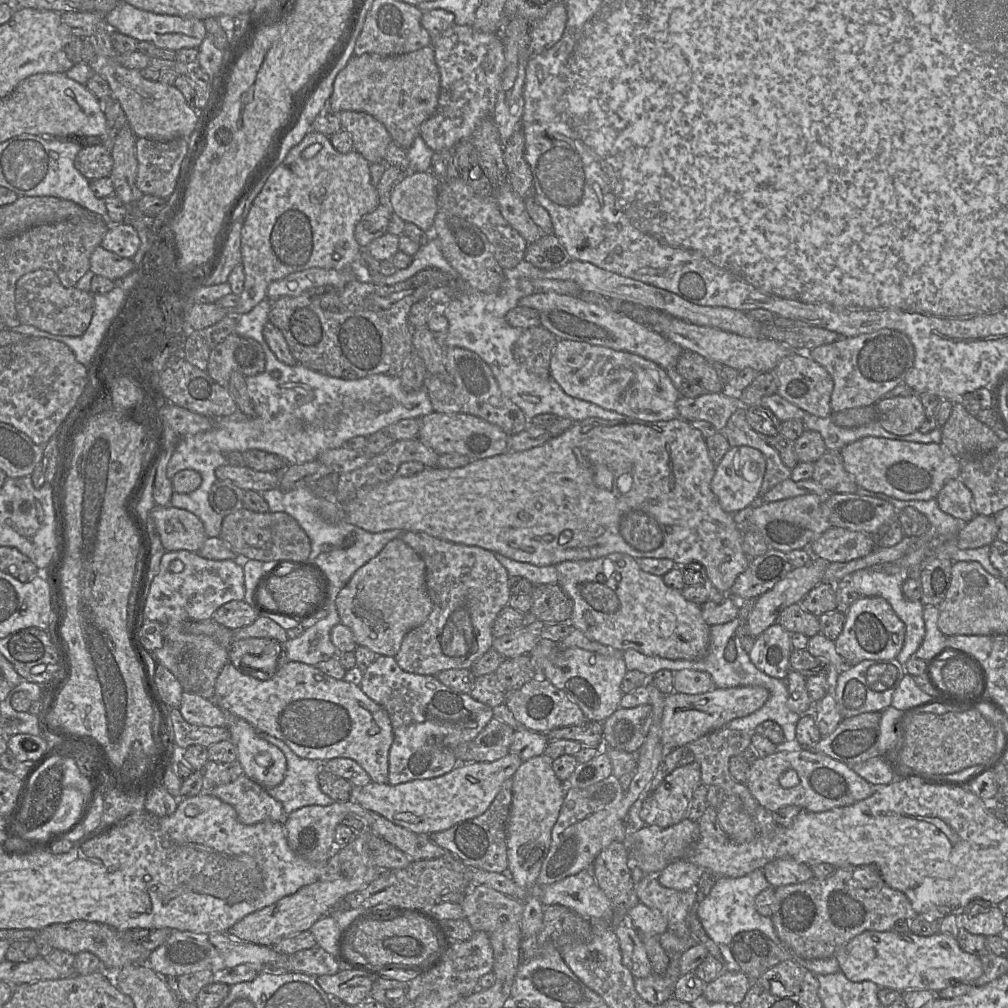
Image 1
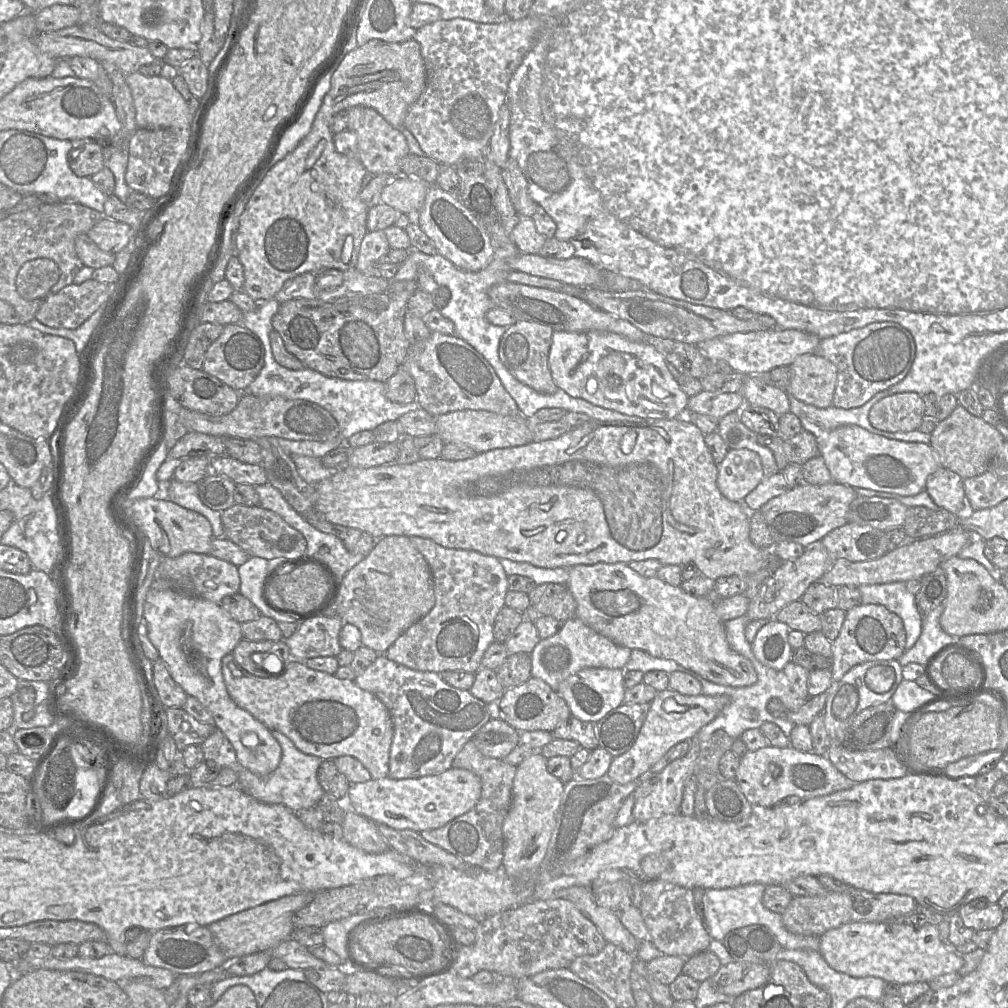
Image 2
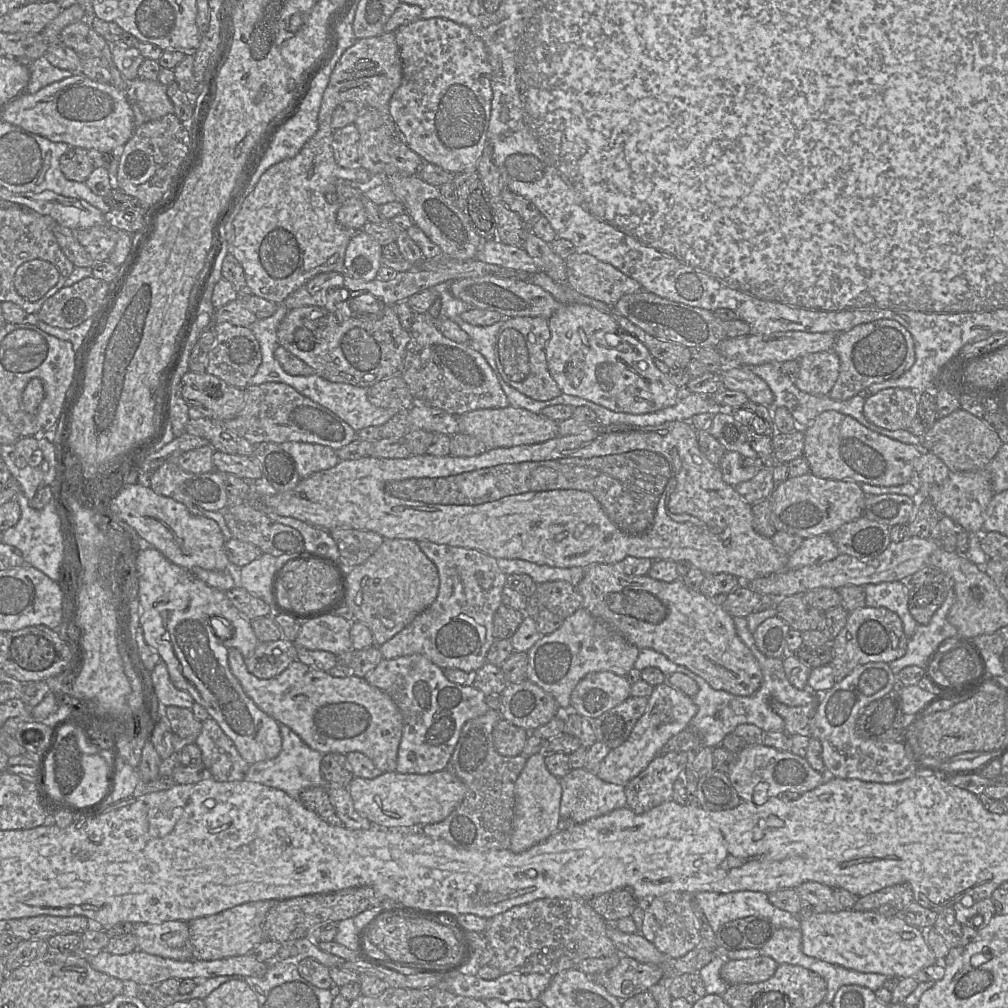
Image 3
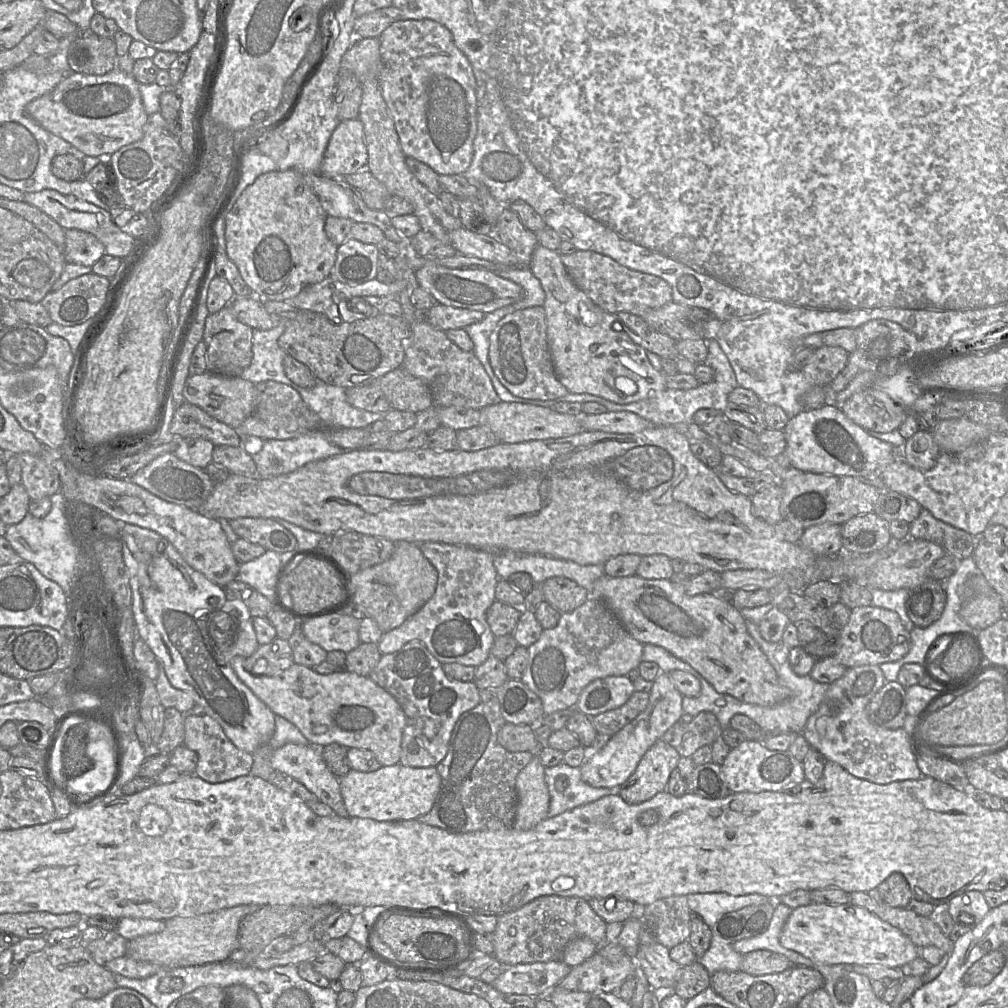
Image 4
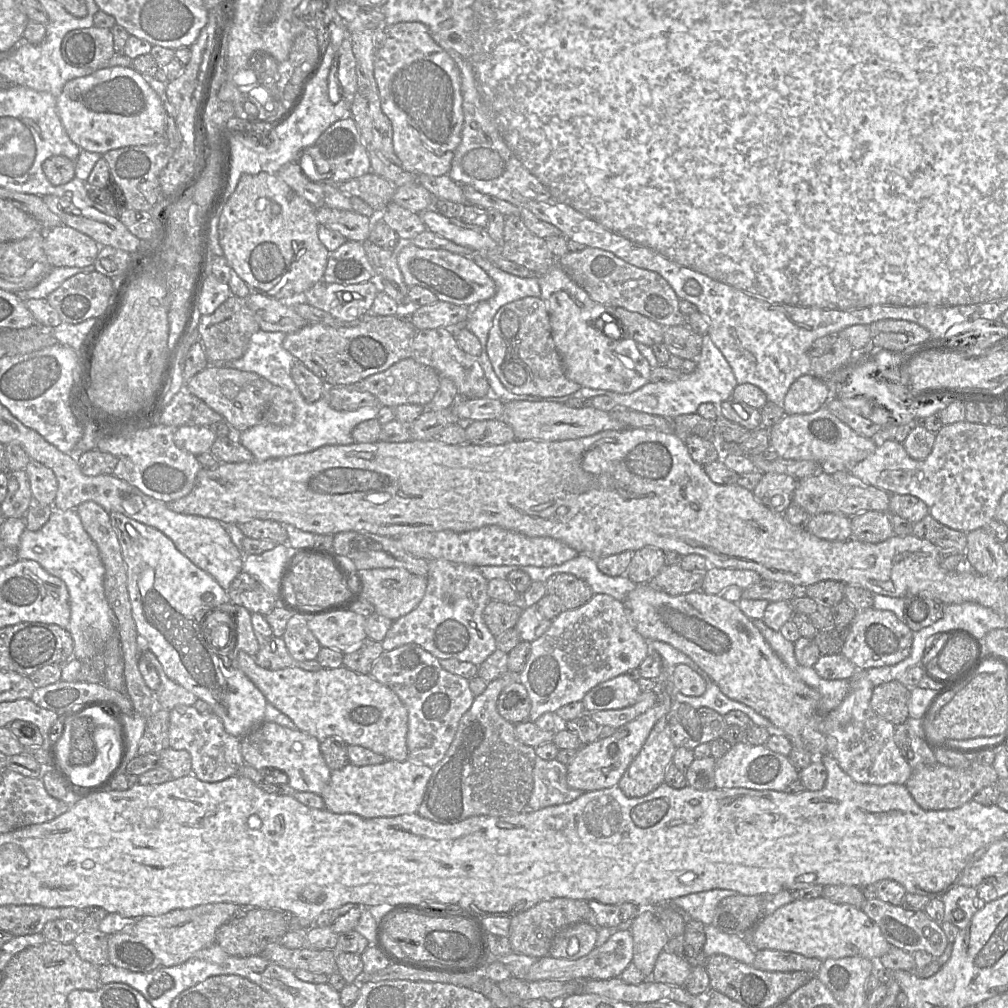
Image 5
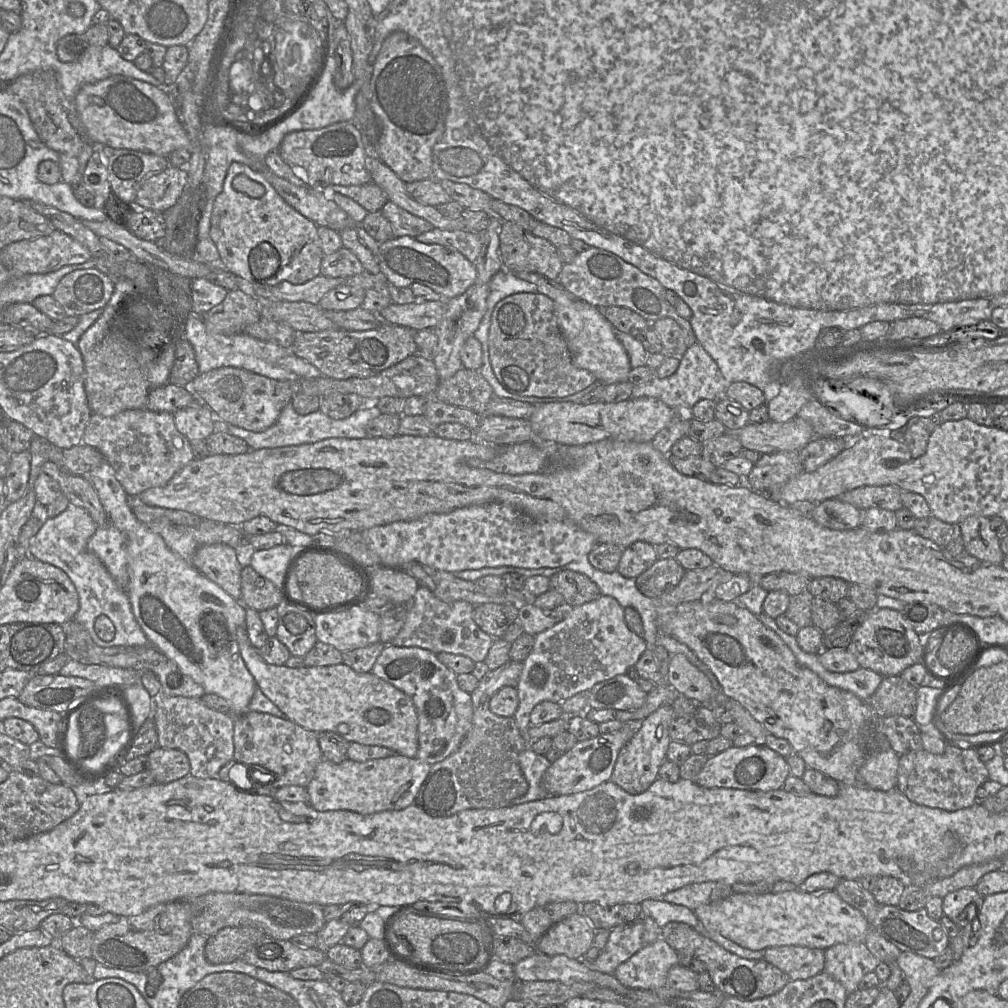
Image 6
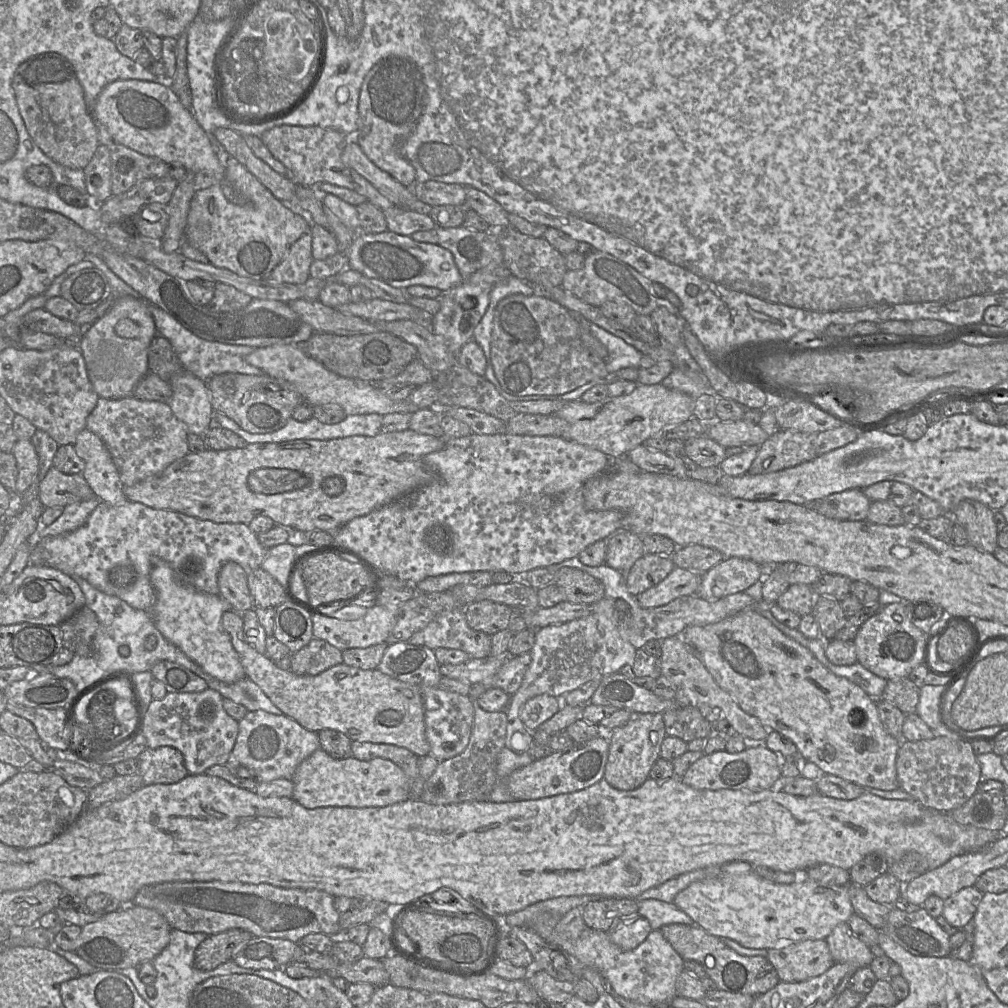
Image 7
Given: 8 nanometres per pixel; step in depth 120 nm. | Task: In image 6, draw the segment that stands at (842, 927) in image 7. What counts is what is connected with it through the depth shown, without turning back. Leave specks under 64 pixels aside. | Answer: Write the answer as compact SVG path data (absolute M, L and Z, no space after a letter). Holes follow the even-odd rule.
M847 942L833 945L825 951L824 972L838 981L847 991L847 995L856 991L862 978L876 969L880 962L866 947L864 942Z

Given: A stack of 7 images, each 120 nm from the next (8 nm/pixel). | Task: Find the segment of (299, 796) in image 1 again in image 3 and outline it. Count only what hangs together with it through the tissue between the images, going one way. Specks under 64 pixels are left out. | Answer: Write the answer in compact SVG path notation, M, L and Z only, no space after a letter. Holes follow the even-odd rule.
M279 723L279 731L282 748L278 756L267 761L250 764L243 780L283 790L292 798L297 799L299 794L308 788L324 786L326 782L320 770L323 754L310 748L288 726Z

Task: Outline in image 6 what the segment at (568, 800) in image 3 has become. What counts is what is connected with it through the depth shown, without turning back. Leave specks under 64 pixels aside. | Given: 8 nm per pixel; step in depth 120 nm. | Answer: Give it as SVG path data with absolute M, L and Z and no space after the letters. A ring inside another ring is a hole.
M530 748L522 751L518 757L519 766L528 783L527 792L512 801L512 805L542 800L551 796L543 786L543 776L550 766L545 756L534 753Z

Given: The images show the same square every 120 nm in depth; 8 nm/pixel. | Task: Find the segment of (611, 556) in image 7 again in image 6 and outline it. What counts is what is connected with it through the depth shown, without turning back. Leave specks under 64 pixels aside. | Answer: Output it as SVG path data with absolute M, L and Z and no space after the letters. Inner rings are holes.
M637 541L623 549L617 572L623 577L636 579L658 559L652 544Z

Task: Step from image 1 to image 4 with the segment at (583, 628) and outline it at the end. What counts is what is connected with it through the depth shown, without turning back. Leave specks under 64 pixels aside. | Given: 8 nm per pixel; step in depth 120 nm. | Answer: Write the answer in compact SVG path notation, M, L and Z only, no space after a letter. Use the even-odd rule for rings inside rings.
M603 574L594 582L591 597L603 601L634 639L643 645L653 644L668 650L688 663L721 694L764 707L775 706L791 695L748 633L741 612L712 593L689 596L677 577L644 579L636 575L611 577Z

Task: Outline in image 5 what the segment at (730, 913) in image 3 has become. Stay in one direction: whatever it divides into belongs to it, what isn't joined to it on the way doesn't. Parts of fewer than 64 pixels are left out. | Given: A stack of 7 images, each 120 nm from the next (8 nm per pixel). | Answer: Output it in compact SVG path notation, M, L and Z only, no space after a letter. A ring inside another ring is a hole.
M711 889L677 897L673 899L672 905L687 914L690 919L700 921L706 926L711 925L719 902L737 894L734 890Z

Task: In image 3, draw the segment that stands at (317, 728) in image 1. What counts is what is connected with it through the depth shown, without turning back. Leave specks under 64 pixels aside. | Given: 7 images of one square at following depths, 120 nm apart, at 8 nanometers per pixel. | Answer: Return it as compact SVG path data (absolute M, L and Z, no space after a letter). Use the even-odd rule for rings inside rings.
M236 648L229 649L228 663L244 692L259 709L292 729L313 750L323 755L361 752L369 757L382 773L396 771L398 748L403 733L403 717L391 697L369 684L366 679L355 675L334 677L328 672L314 669L299 660L293 661L281 674L273 678L259 679L247 670L244 657Z

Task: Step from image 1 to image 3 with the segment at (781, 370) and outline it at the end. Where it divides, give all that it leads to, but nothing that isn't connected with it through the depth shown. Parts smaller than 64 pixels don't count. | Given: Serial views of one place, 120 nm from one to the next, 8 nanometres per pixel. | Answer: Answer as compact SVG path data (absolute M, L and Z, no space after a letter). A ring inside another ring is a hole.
M833 350L803 356L794 380L802 391L819 396L829 395L840 373L840 359Z

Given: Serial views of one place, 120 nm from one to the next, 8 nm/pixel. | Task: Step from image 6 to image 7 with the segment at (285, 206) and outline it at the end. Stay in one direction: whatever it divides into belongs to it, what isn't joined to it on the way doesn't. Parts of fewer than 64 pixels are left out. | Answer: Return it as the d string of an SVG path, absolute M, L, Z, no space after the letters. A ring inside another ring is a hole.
M228 155L225 182L245 196L246 203L237 205L230 202L222 191L220 183L194 193L185 228L185 240L205 254L209 262L219 268L226 268L242 277L270 283L304 283L310 278L312 256L311 220L293 212L277 199L243 164Z

